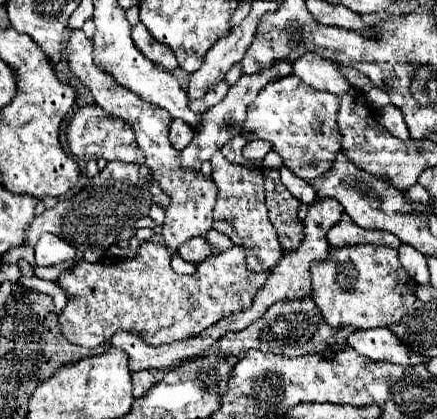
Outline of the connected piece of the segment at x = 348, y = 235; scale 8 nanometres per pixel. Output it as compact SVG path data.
M343 213L341 221L337 225L331 227L331 231L327 233L327 241L331 247L347 247L347 245L383 245L383 247L393 247L399 249L401 241L391 235L391 233L383 233L383 231L369 231L369 229L361 229L353 223L353 219L349 219L349 215Z

